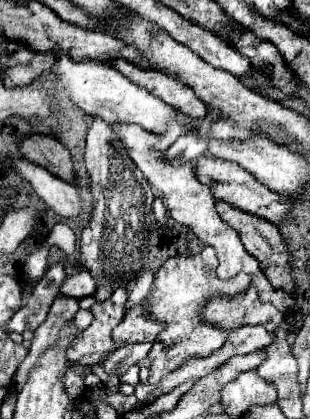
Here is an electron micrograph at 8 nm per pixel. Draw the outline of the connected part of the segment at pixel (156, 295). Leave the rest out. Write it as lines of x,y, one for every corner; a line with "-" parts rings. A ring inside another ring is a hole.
203,247
203,251
193,257
177,255
177,257
167,259
161,265
161,269
155,273
153,293
147,301
145,317
153,319
157,323
163,323
165,327
157,335
153,349
151,349
151,357
153,357
151,381
159,381
167,373
175,371
189,357
209,357
213,351
221,349
221,345
225,343
227,329
217,329
213,325
201,323
199,313
201,313
203,305
215,293
219,293
219,295
241,293
251,285
251,279
249,279
249,275
241,273
239,277
235,277
231,281
221,281
213,273
209,273
209,269
213,269
213,267
217,267
215,251
213,251
213,247

